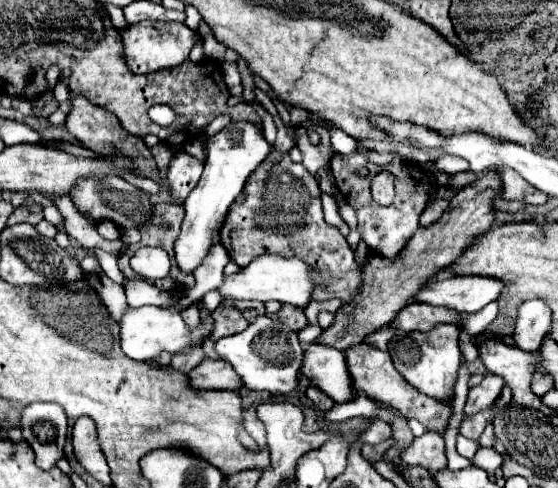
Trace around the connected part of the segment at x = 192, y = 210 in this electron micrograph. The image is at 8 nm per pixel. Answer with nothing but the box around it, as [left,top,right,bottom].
[175,122,271,272]

